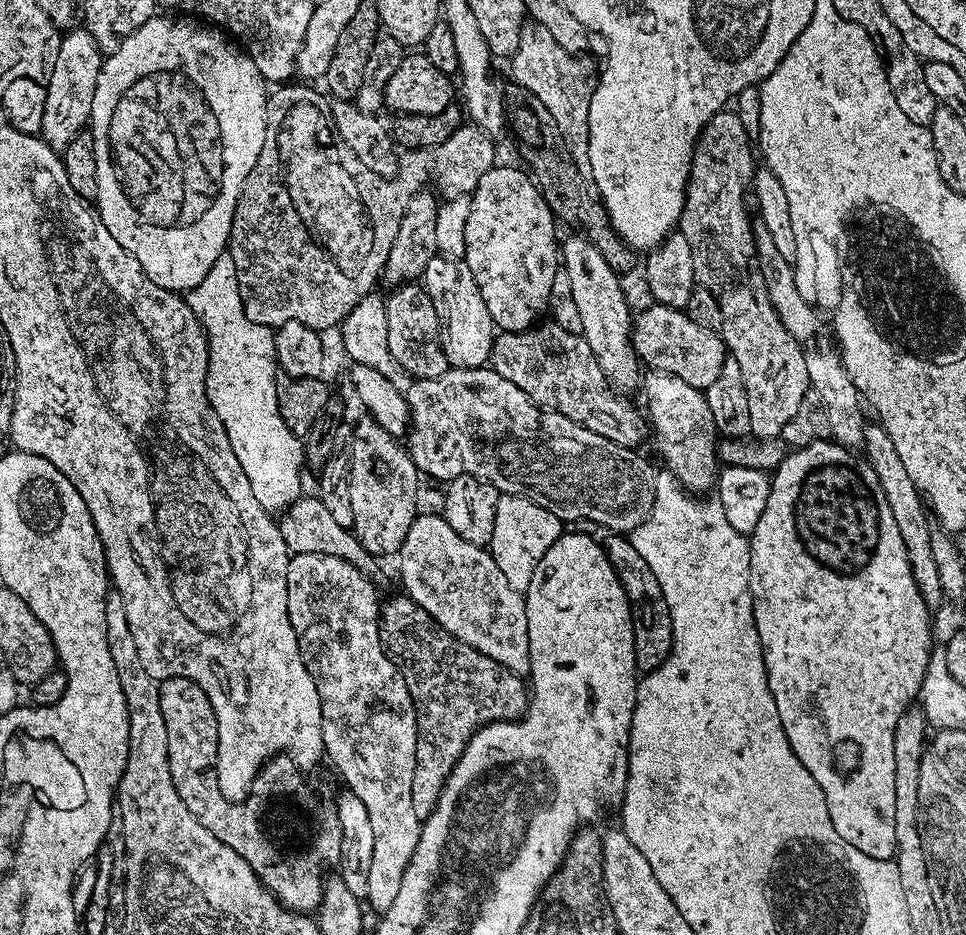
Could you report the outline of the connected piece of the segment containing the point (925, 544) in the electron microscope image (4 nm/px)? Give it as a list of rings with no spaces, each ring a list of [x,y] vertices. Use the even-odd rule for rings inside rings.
[[[865,423],[863,449],[866,451],[868,463],[871,464],[882,486],[882,494],[886,494],[886,502],[890,502],[894,522],[898,522],[898,530],[902,533],[902,542],[906,542],[906,554],[910,558],[914,582],[922,598],[928,603],[929,609],[936,610],[940,603],[945,603],[946,597],[942,590],[942,582],[938,578],[938,565],[934,562],[934,550],[930,550],[934,528],[930,523],[930,512],[926,507],[925,497],[914,486],[914,478],[910,478],[906,466],[902,466],[902,458],[898,454],[898,449],[895,448],[883,424]],[[928,520],[930,525],[928,525]]]

